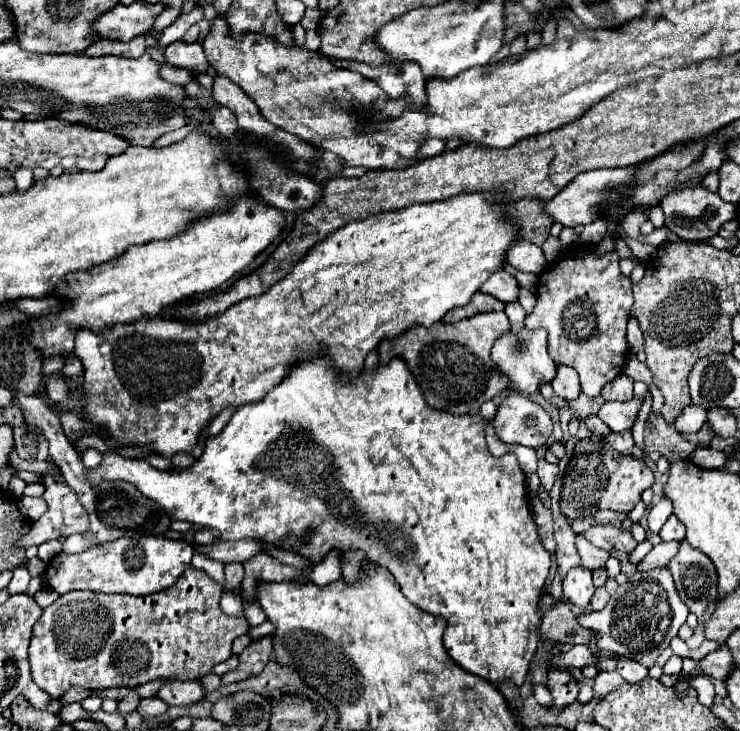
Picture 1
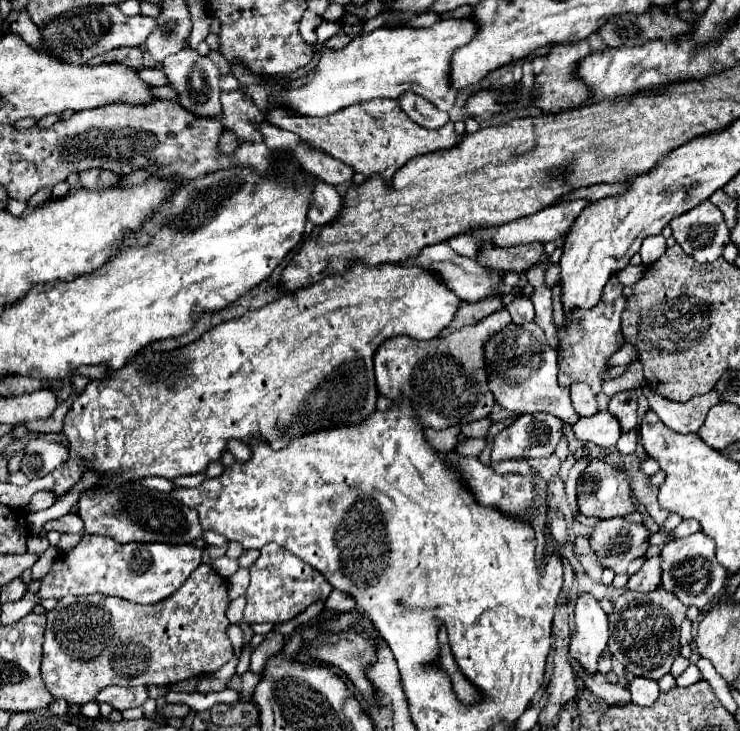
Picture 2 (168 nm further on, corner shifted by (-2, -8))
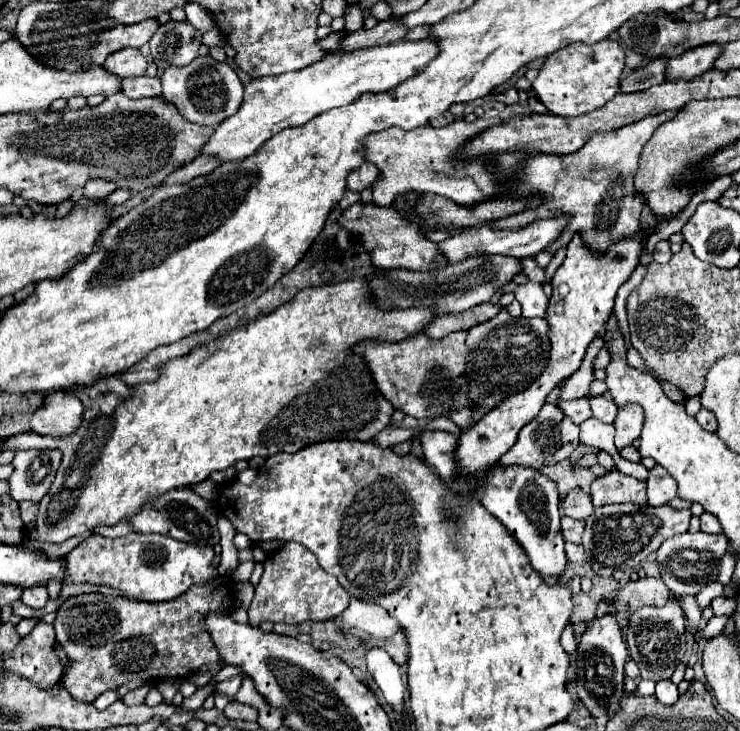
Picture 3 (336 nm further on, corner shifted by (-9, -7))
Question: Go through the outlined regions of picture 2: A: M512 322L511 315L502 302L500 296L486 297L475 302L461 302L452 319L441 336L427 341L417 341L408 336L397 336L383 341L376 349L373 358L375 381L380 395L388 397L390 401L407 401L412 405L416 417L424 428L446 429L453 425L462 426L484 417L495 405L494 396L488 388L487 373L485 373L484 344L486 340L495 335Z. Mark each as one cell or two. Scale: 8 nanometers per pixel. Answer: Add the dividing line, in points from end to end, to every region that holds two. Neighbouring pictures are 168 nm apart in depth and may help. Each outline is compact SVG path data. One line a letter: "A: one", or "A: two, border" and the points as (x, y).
A: two, border (504, 307), (485, 316), (475, 324), (460, 327), (441, 336)

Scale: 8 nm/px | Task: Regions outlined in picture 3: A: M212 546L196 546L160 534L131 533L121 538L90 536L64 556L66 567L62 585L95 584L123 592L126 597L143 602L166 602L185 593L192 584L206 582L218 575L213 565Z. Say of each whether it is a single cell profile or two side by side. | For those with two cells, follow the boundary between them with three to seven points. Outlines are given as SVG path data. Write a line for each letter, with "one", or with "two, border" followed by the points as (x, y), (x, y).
A: one

